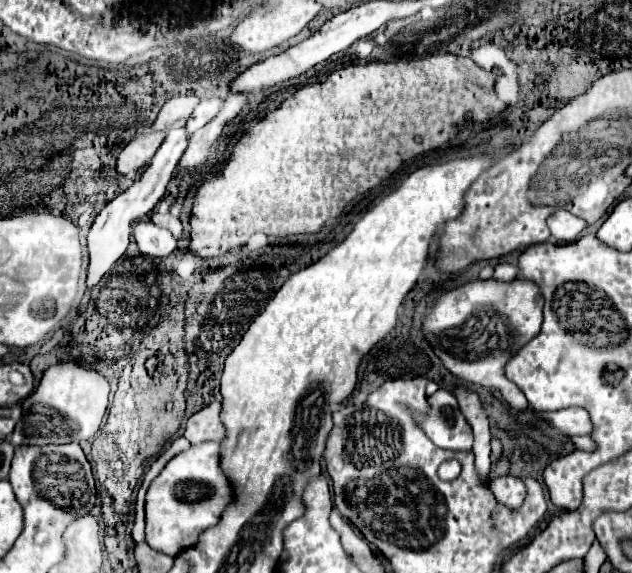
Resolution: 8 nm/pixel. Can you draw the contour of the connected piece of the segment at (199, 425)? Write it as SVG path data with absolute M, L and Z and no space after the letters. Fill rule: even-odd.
M210 402L200 412L188 418L184 438L190 440L190 444L202 444L202 442L220 442L226 438L226 428L220 420L220 402Z

